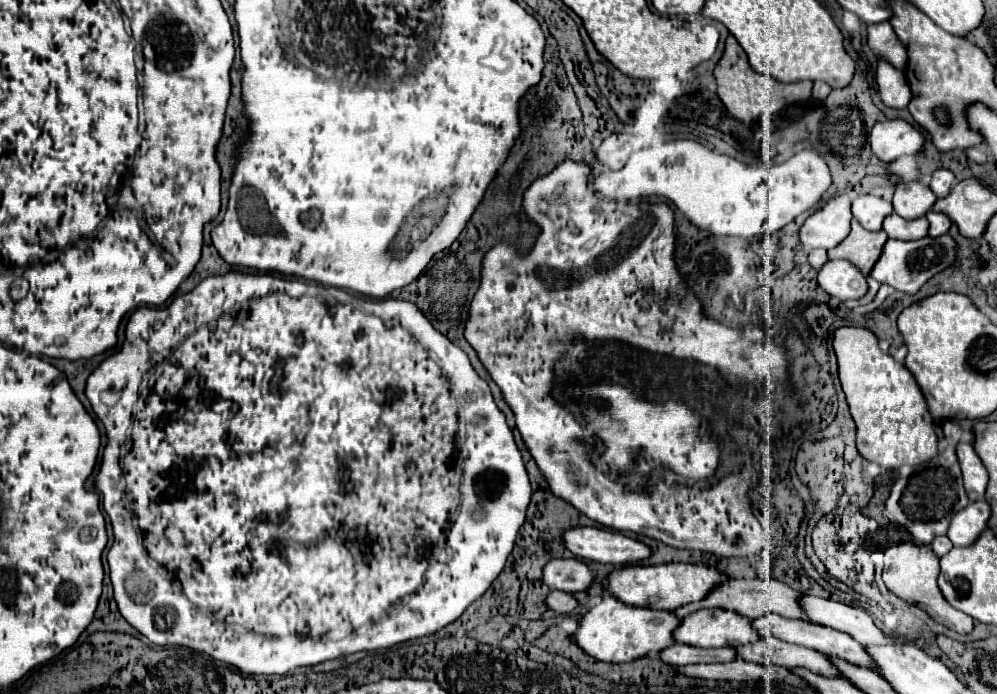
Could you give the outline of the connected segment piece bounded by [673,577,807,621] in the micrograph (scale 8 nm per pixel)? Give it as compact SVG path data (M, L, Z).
M769 577L769 579L729 579L727 583L719 585L717 589L713 589L703 601L699 603L689 603L689 605L683 605L679 607L677 611L673 611L677 617L687 617L689 613L695 613L697 609L729 609L729 611L735 611L747 619L759 619L767 613L777 613L781 617L787 617L787 619L801 619L801 621L807 621L805 613L801 613L801 607L797 605L797 597L803 597L803 593L787 587L785 583Z

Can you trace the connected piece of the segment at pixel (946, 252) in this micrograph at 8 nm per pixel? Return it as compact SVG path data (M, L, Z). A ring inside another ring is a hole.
M945 233L937 239L933 237L923 237L917 241L899 241L899 239L889 239L885 243L885 251L881 253L877 265L871 271L871 277L877 279L879 283L887 283L895 287L897 291L915 295L933 275L945 271L949 265L953 265L957 259L957 243L955 239Z

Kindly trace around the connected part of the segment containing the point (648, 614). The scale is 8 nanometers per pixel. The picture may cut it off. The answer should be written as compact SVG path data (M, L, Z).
M605 593L603 599L587 611L573 639L581 645L585 653L599 661L629 663L641 657L657 655L661 653L661 649L673 645L673 629L677 629L677 625L681 625L681 619L673 617L671 611L655 611L649 607L627 605L615 599L613 595Z

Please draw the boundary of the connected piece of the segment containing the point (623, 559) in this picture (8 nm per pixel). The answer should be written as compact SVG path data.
M577 527L565 533L567 549L581 559L625 567L651 557L651 547L623 533L599 527Z

